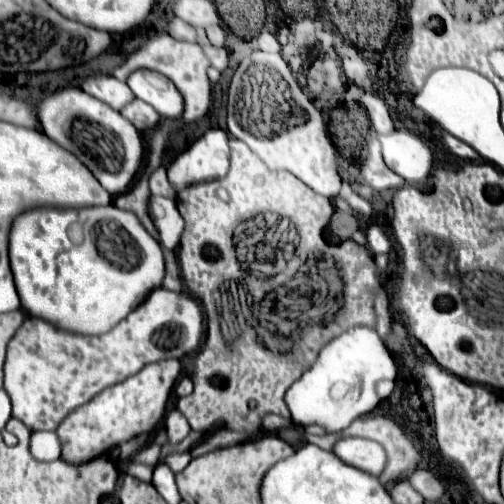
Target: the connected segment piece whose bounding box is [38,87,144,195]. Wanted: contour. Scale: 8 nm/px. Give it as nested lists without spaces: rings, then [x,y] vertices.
[[[64,87],[44,97],[38,105],[38,121],[42,131],[60,147],[76,155],[112,195],[124,193],[142,165],[144,147],[136,127],[116,109],[84,93],[80,87]]]

